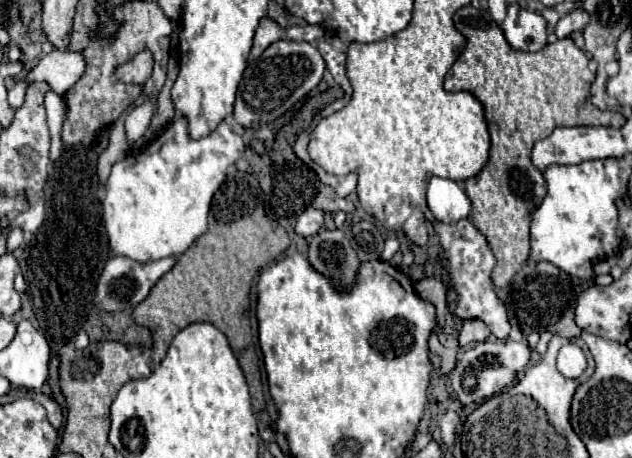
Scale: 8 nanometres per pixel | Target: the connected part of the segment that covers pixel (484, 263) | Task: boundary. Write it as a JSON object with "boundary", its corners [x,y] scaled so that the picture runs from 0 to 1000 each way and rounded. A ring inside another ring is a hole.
{"boundary":[[[729,478],[720,491],[704,491],[704,487],[688,487],[688,504],[698,522],[698,544],[701,544],[701,561],[710,579],[710,605],[726,640],[726,662],[723,662],[723,688],[729,697],[761,697],[767,701],[767,710],[774,714],[774,723],[799,745],[805,736],[809,710],[802,697],[802,675],[799,666],[790,657],[790,648],[780,635],[780,614],[777,614],[777,596],[783,583],[783,557],[771,531],[771,522],[752,500],[752,491],[742,478]]]}

